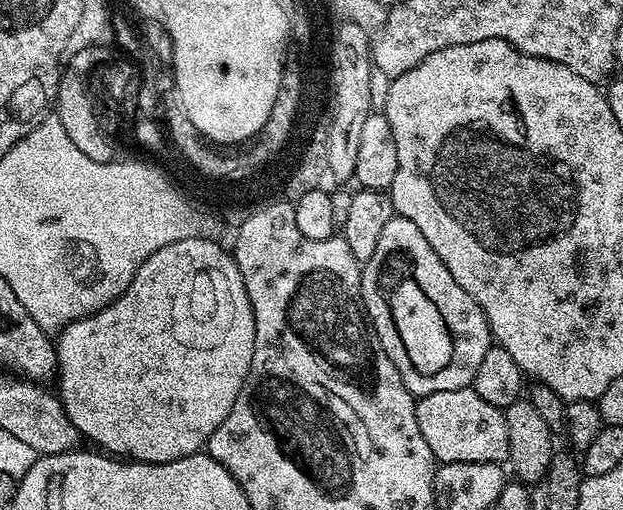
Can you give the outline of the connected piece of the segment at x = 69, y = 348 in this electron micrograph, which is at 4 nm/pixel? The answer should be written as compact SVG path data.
M198 236L185 238L181 242L173 242L169 246L161 246L135 272L129 286L111 304L107 304L92 316L75 320L66 324L54 341L55 362L57 365L57 395L63 404L63 410L69 421L76 427L84 441L92 440L104 453L114 454L119 458L136 461L140 464L164 464L177 458L185 458L193 453L206 449L207 439L225 422L229 410L233 410L233 402L237 402L237 394L241 394L241 386L251 369L253 350L255 349L255 323L253 310L249 302L249 294L245 290L245 282L241 278L241 270L235 265L234 255L218 244L218 239Z

